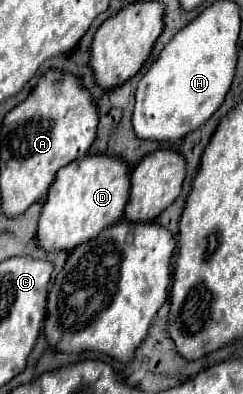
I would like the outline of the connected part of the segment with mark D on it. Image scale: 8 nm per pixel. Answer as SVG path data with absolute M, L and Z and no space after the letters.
M89 155L83 159L77 159L57 171L57 177L53 185L49 187L47 201L43 205L41 217L39 217L39 229L37 229L37 245L43 251L73 251L77 245L97 237L105 227L115 225L123 219L123 209L129 199L129 167L125 161L107 157L107 155Z

